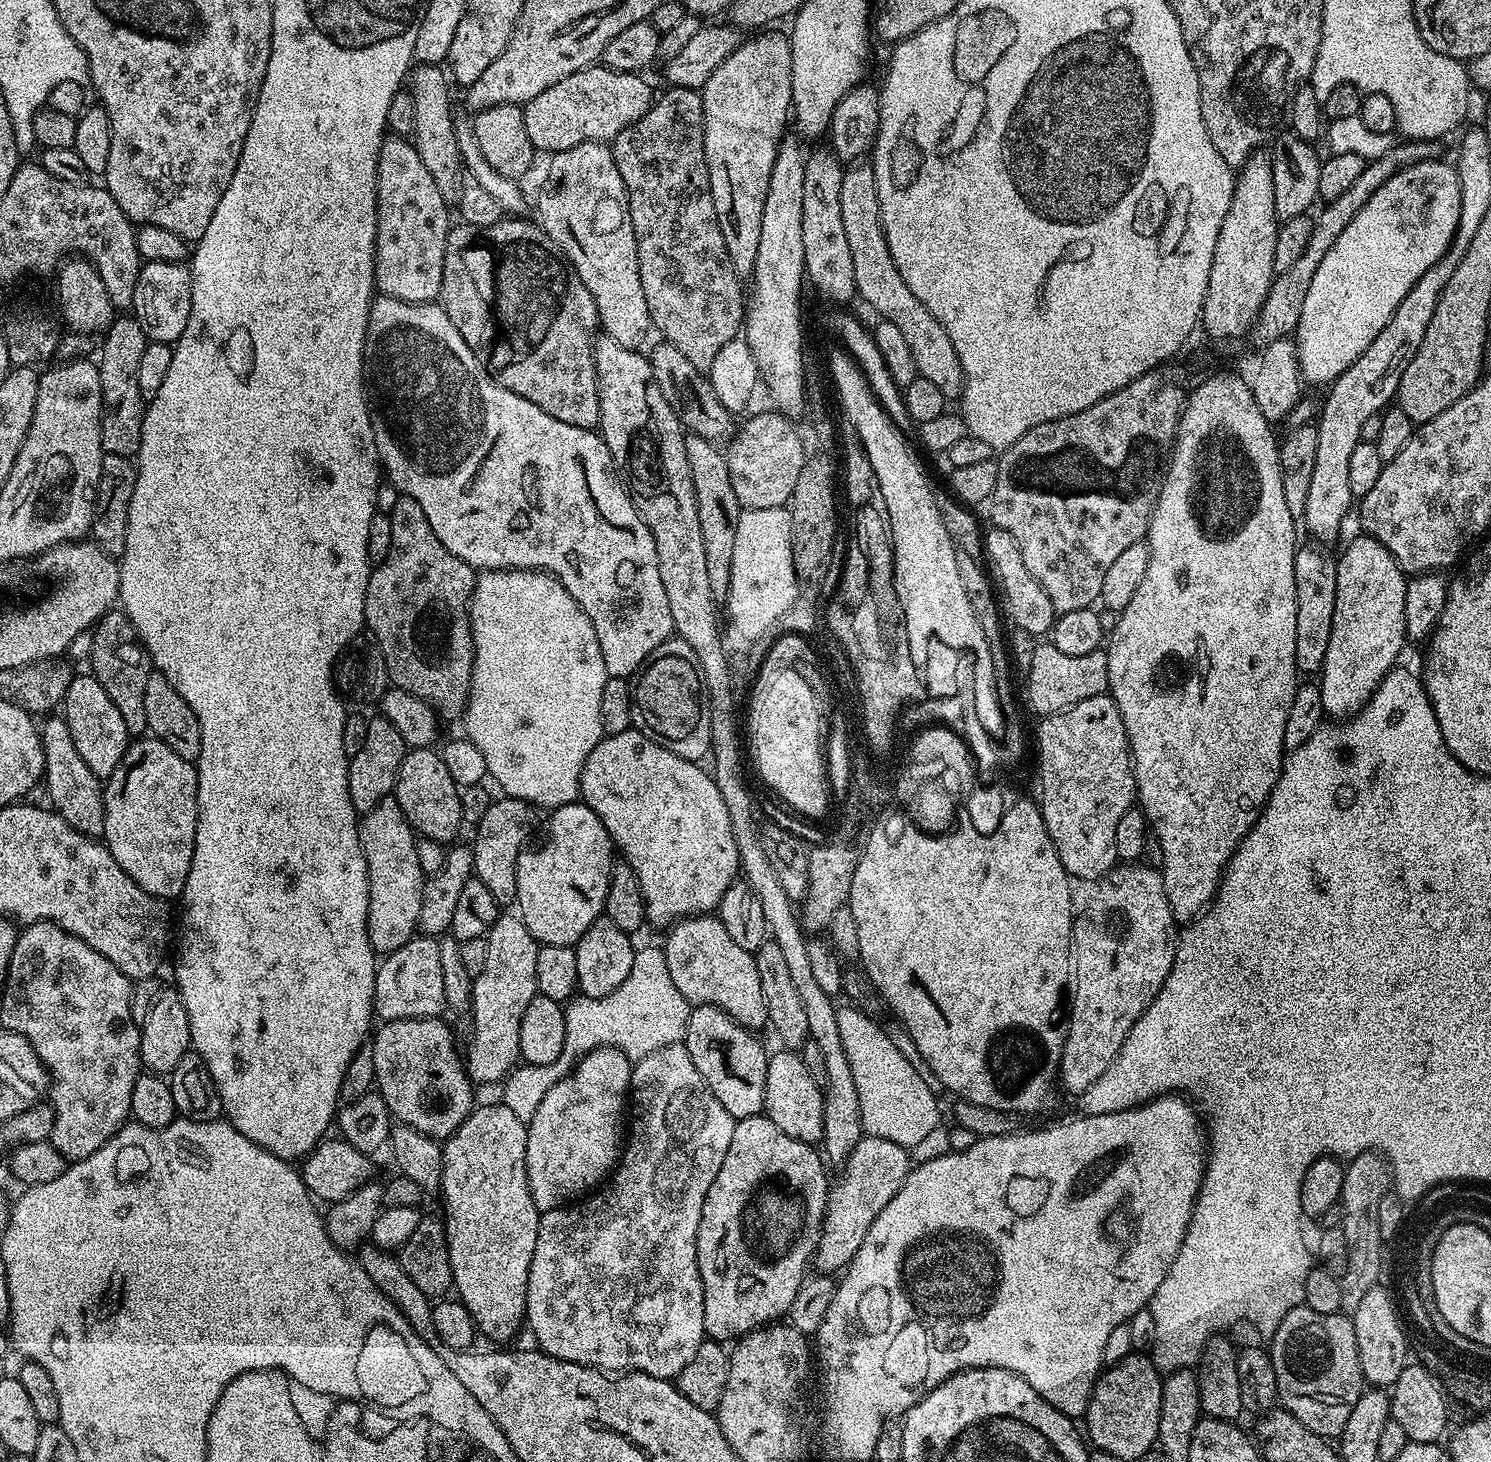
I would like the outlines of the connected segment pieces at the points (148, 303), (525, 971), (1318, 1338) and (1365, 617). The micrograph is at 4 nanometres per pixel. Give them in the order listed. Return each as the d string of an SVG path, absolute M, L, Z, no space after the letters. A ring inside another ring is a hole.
M147 262L141 267L130 312L151 343L175 345L182 330L186 330L186 322L190 322L191 305L192 270L187 263Z
M500 914L486 935L486 966L472 982L472 1016L473 1036L466 1048L466 1071L473 1085L496 1084L507 1077L520 1060L518 1046L518 1029L522 1027L522 1014L526 1006L538 995L536 991L536 967L538 950L541 945L530 934L519 915Z
M1301 1306L1282 1318L1270 1344L1276 1394L1284 1411L1294 1414L1314 1434L1339 1437L1354 1410L1354 1402L1366 1388L1351 1319L1344 1314L1318 1314Z
M1357 534L1336 560L1336 593L1334 594L1334 622L1330 622L1330 643L1326 645L1326 662L1318 673L1322 706L1333 721L1340 722L1361 712L1378 690L1382 678L1397 667L1400 651L1406 645L1404 611L1406 610L1406 574L1390 554L1388 548L1372 536Z

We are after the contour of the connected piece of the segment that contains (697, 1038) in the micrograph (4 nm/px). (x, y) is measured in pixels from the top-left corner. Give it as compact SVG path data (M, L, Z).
M713 1004L693 1007L688 1014L688 1031L685 1032L683 1045L688 1049L698 1074L706 1086L722 1102L722 1106L735 1121L745 1120L763 1113L766 1098L766 1066L769 1053L764 1052L755 1031L741 1026L720 1008Z

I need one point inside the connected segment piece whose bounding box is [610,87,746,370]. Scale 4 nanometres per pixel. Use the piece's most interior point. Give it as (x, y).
(692, 291)

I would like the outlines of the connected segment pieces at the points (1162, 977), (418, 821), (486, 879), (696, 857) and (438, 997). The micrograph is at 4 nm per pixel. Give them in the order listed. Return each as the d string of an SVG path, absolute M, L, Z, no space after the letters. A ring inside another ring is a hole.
M1120 866L1109 872L1099 885L1101 888L1097 890L1096 897L1089 902L1088 909L1075 917L1072 926L1074 987L1070 992L1070 1011L1066 1016L1068 1033L1060 1052L1058 1084L1061 1089L1064 1087L1073 1094L1085 1092L1094 1086L1106 1066L1114 1062L1134 1022L1138 1022L1140 1015L1162 990L1176 957L1178 921L1170 910L1164 877L1157 869L1155 872L1152 868L1136 867L1140 866Z
M435 747L405 751L398 770L394 798L398 806L402 806L402 814L406 814L413 829L423 839L452 842L448 840L454 839L462 829L460 788L454 778L450 778L450 770L446 770L446 762L442 762Z
M501 795L499 798L493 799L490 810L486 810L486 814L482 814L480 821L474 825L476 832L476 841L470 844L472 850L472 871L474 876L480 879L490 890L497 903L500 906L515 905L516 895L518 894L518 858L520 853L525 851L528 835L536 828L536 812L537 805L519 800L513 796Z
M627 730L622 733L605 735L604 739L598 742L598 746L594 746L594 750L586 758L584 769L580 775L580 800L588 804L590 810L594 810L594 814L598 814L598 818L602 818L602 826L606 826L615 851L619 855L621 852L624 855L621 857L632 867L634 874L638 874L638 882L642 886L642 898L646 905L647 923L649 925L657 924L661 930L667 929L677 920L684 919L685 916L715 913L720 907L726 890L741 875L740 854L738 846L734 842L734 830L730 826L730 814L726 810L726 802L722 802L722 794L718 790L715 779L709 773L707 776L700 767L701 765L695 760L678 758L678 754L670 754L670 750L658 746L658 742L646 738L640 732Z
M417 934L406 946L387 953L379 961L376 969L376 1002L374 1012L381 1021L409 1020L410 1018L439 1017L440 1011L445 1011L446 985L442 983L442 954L440 940L431 936Z

